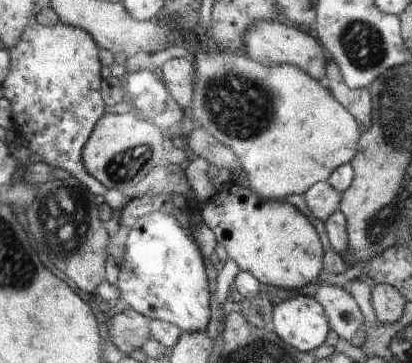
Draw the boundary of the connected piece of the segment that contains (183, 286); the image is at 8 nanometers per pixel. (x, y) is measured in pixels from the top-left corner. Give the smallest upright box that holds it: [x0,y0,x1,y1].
[117,211,211,331]

